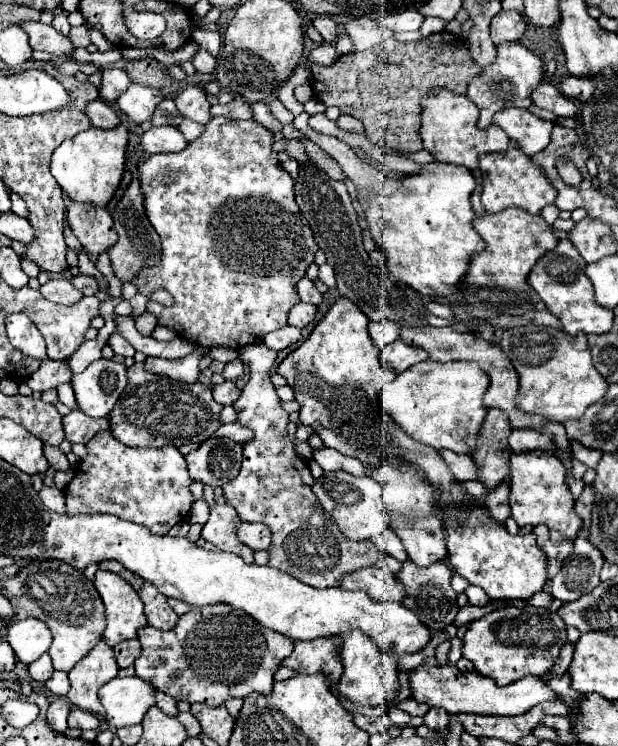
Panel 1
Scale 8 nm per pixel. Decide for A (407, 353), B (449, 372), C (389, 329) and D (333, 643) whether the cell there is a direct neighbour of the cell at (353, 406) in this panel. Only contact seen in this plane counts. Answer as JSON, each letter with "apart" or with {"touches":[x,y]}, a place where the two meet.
{"A":{"touches":[386,365]},"B":{"touches":[385,410]},"C":{"touches":[371,337]},"D":"apart"}

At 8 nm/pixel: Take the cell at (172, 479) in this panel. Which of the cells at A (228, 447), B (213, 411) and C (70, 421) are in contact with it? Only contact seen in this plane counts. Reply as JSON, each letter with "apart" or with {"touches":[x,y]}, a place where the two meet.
{"A":{"touches":[188,469]},"B":{"touches":[139,446]},"C":{"touches":[97,433]}}

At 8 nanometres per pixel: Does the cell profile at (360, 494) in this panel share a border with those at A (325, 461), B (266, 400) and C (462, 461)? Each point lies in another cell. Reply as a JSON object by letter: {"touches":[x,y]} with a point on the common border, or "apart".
{"A":{"touches":[345,471]},"B":{"touches":[331,517]},"C":"apart"}

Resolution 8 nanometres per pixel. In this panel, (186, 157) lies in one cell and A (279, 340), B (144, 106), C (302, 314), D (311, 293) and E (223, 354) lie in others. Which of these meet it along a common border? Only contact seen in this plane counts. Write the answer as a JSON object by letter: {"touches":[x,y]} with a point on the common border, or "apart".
{"A":{"touches":[273,330]},"B":"apart","C":{"touches":[289,310]},"D":{"touches":[296,289]},"E":{"touches":[225,347]}}

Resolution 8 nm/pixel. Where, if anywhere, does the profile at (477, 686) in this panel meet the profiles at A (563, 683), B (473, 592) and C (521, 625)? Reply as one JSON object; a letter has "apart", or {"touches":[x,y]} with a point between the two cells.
{"A":{"touches":[552,690]},"B":"apart","C":{"touches":[508,683]}}

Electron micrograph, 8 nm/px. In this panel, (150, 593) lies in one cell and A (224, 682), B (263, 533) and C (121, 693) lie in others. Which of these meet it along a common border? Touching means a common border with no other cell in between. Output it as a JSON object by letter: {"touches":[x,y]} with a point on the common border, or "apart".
{"A":{"touches":[162,629]},"B":"apart","C":"apart"}

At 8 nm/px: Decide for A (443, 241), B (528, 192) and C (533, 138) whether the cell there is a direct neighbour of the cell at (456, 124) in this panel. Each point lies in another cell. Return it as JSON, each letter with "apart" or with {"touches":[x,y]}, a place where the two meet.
{"A":{"touches":[453,163]},"B":{"touches":[491,152]},"C":{"touches":[503,130]}}

